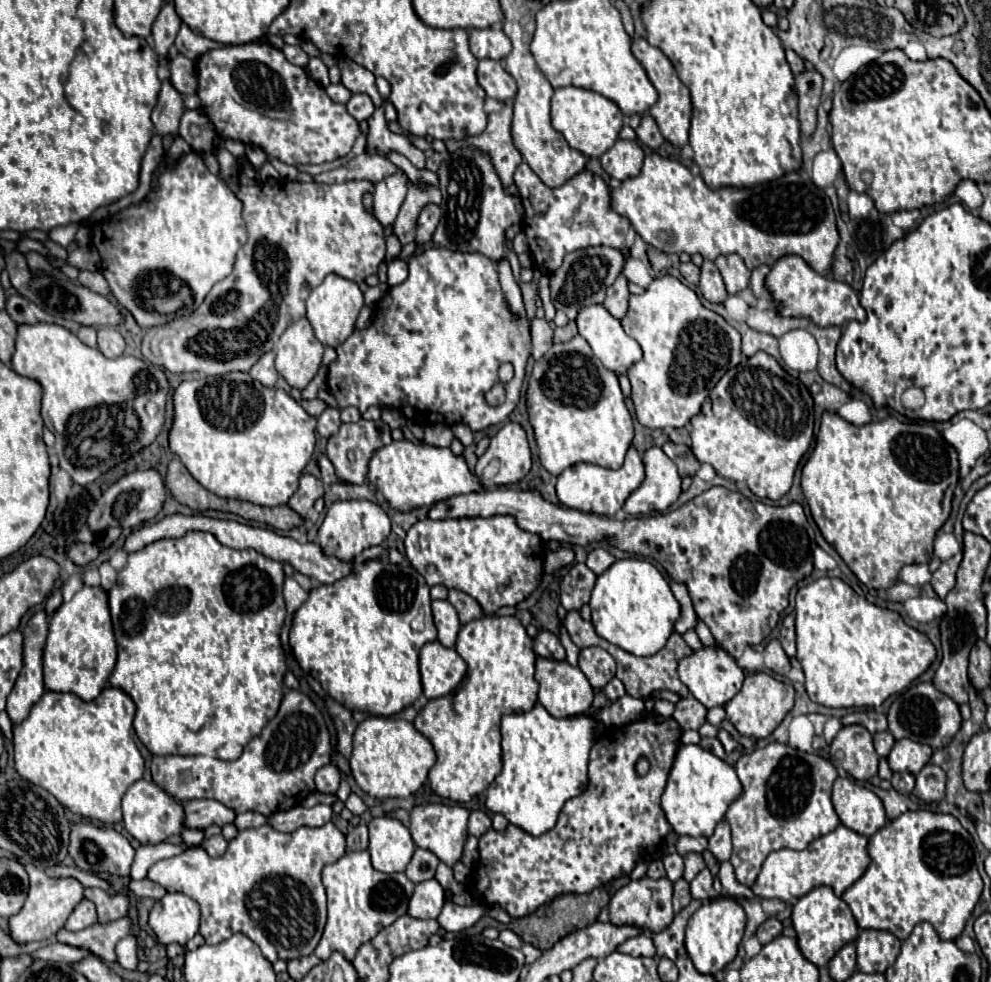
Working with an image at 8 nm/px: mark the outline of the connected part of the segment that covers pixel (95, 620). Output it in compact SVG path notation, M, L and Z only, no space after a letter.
M83 586L69 602L63 602L49 622L47 646L43 652L45 688L53 692L73 692L81 700L93 700L107 686L117 660L109 600L101 586Z

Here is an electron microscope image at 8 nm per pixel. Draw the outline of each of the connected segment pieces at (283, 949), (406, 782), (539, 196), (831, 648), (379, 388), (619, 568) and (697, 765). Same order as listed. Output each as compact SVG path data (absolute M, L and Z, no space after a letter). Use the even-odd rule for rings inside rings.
M327 822L317 828L303 826L291 834L281 834L271 826L247 828L239 832L227 846L227 852L221 858L209 858L201 848L187 848L183 854L165 858L157 862L147 878L159 882L167 892L181 892L193 898L201 906L201 928L199 934L207 944L219 944L231 938L235 932L249 936L263 952L269 962L275 960L293 960L309 956L317 942L321 940L327 910L325 910L325 888L321 884L321 870L327 864L337 862L345 854L345 836L333 824Z
M369 716L355 730L353 754L349 758L349 764L357 786L369 796L381 800L407 798L417 792L427 780L427 774L435 764L435 750L411 722L399 718Z
M521 162L521 166L515 170L515 186L525 208L525 234L529 240L529 250L535 266L541 272L555 272L561 266L565 254L587 246L613 246L621 250L623 256L629 256L625 250L629 220L609 210L609 186L601 176L589 170L581 170L563 186L549 188L537 178L527 162Z
M819 578L809 586L799 588L795 598L795 628L797 628L797 660L805 674L805 688L813 702L827 708L877 708L891 694L905 690L921 676L935 660L935 648L929 638L907 626L893 612L857 596L851 586L839 578Z
M427 248L419 254L413 254L409 260L409 278L403 282L403 284L397 284L397 286L391 286L389 292L375 304L375 310L373 310L373 318L371 318L371 324L363 330L355 330L343 344L339 344L335 348L337 352L337 360L329 364L329 376L327 376L327 386L329 386L329 392L335 396L339 408L347 408L347 406L355 406L359 412L365 412L369 406L377 406L377 408L395 408L399 410L407 420L413 420L421 426L431 426L431 424L445 424L445 426L455 426L455 424L467 424L473 432L479 432L479 430L485 430L493 424L499 424L503 422L517 406L519 398L521 398L521 388L523 388L523 380L525 380L525 366L527 366L527 360L531 356L531 332L529 332L529 320L527 318L521 318L517 316L507 304L505 304L505 296L501 292L501 286L499 286L499 278L497 278L497 268L495 268L495 262L491 258L487 258L485 254L479 254L479 252L451 252L447 248ZM503 362L511 362L513 364L513 370L515 370L515 376L509 384L505 384L505 392L507 392L507 398L501 406L489 406L485 402L485 392L491 390L499 378L497 378L497 370L499 370L499 364Z
M639 558L617 560L599 574L589 606L597 634L635 656L653 656L661 650L673 632L677 614L681 614L681 608L677 606L663 574L647 560Z
M679 746L673 768L669 772L667 788L661 796L661 808L667 822L679 836L703 836L709 838L715 826L725 818L731 802L743 794L743 786L735 774L735 768L703 750L701 746Z

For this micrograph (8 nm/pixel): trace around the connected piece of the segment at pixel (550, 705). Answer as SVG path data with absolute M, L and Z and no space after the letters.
M537 656L535 680L539 682L539 702L545 706L545 710L551 716L563 718L563 716L587 714L587 710L593 702L593 688L589 686L585 674L577 666L571 666L567 660L557 662L557 660Z

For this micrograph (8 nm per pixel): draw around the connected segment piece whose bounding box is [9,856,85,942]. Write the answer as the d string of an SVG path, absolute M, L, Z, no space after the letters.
M15 856L15 859L29 872L31 878L31 890L29 896L25 900L25 906L21 908L19 914L15 914L13 918L9 918L9 926L11 926L11 938L17 942L33 942L33 940L45 940L57 934L57 930L61 930L67 922L67 918L71 916L71 912L75 910L75 906L85 898L83 896L83 884L75 878L49 878L43 870L35 868L33 864L25 862L23 858Z

